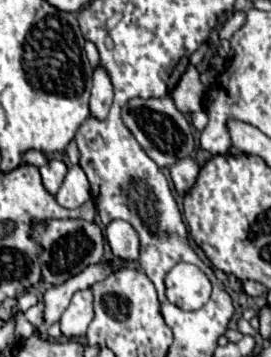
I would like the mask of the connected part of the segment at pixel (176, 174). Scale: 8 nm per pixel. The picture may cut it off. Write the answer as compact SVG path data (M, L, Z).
M187 157L187 159L179 159L179 163L171 165L171 179L177 187L177 191L185 193L193 181L197 179L197 173L199 173L199 165L193 157Z

